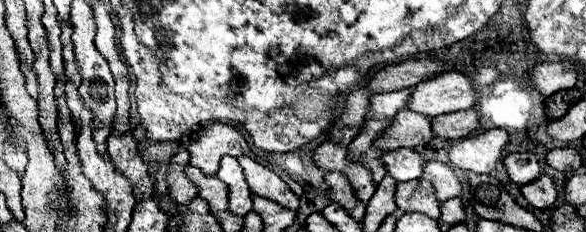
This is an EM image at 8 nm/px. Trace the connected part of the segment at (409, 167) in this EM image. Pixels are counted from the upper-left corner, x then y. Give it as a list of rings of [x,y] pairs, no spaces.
[[[397,148],[393,152],[385,152],[381,156],[381,162],[385,166],[385,172],[395,182],[407,182],[419,178],[425,164],[425,160],[411,148]]]

